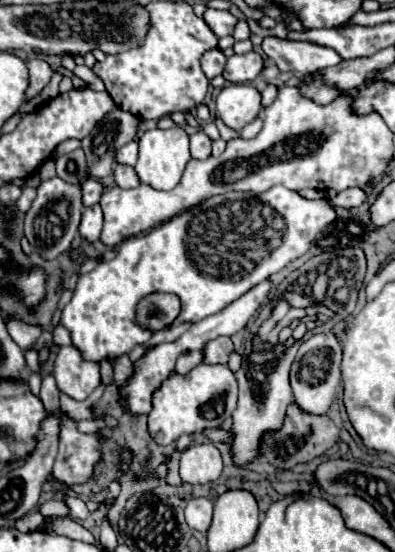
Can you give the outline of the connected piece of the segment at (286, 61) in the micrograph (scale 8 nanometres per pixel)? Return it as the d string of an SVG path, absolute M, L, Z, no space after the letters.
M266 36L262 40L262 50L268 58L276 62L278 68L294 70L294 72L310 72L310 70L328 68L342 62L336 50L314 42L306 42L306 40Z

